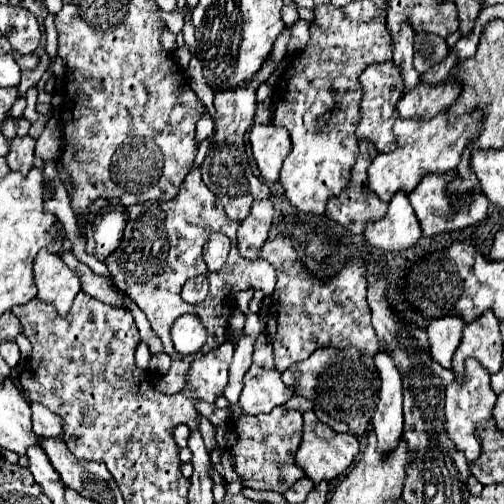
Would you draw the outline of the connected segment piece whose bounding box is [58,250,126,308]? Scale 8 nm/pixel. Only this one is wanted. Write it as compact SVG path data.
M60 250L58 254L60 254L60 258L62 258L64 262L68 262L68 268L78 274L78 278L80 278L80 282L82 282L82 290L84 290L86 294L90 294L92 298L100 298L100 302L104 302L104 304L108 304L108 306L126 308L126 300L114 290L112 282L110 282L106 276L94 274L86 264L78 262L72 252Z

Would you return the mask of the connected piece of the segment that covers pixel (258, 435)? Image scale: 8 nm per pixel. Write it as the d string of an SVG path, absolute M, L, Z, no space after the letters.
M238 404L230 406L232 416L230 422L236 430L238 442L230 448L232 450L232 460L238 476L242 478L242 484L246 488L254 490L274 490L284 494L288 486L292 486L296 480L304 478L304 470L296 466L296 450L300 446L302 438L302 414L296 410L286 410L284 406L276 406L270 414L260 414L260 416L250 416L240 410Z

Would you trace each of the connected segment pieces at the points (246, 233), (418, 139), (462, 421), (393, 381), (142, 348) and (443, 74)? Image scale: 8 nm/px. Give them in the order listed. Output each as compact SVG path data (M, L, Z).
M256 200L252 204L250 216L240 222L238 228L238 252L242 258L256 260L260 256L260 248L268 238L272 216L274 206L270 200Z
M476 110L476 114L462 114L454 126L448 124L448 116L446 112L436 114L430 120L422 120L422 118L398 118L398 122L394 124L394 134L398 138L398 146L396 150L388 152L388 154L378 154L376 160L372 162L370 170L368 170L368 182L370 182L370 190L376 192L378 198L382 198L384 202L390 202L390 198L398 192L412 192L418 182L422 180L422 176L426 174L444 174L448 170L454 170L460 164L460 156L462 150L476 140L476 134L480 132L480 110Z
M468 358L468 362L464 366L466 366L464 376L458 378L456 382L452 382L452 386L448 386L448 390L446 390L446 406L444 406L446 432L454 440L456 448L466 454L466 460L474 462L480 456L480 440L476 438L476 426L482 420L492 418L496 394L490 388L490 374L484 370L484 366L480 366L480 362L476 362L474 358Z
M384 350L374 356L374 362L382 380L382 388L372 428L378 436L378 450L382 456L386 456L388 452L396 450L402 440L402 378L390 354Z
M138 344L136 348L136 366L140 370L148 370L148 362L150 362L150 350L146 344Z
M450 50L448 56L444 58L444 62L432 66L432 68L430 68L428 72L424 72L420 78L422 78L424 82L428 82L428 84L440 84L440 82L444 82L444 80L450 76L450 70L452 70L452 66L454 66L456 62L458 62L458 56L456 56L454 50Z

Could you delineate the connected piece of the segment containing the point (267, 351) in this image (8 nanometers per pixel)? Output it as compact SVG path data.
M260 334L254 342L254 356L252 356L252 362L256 366L262 366L266 370L274 368L274 354L272 354L272 344L268 342L268 336L266 334Z

